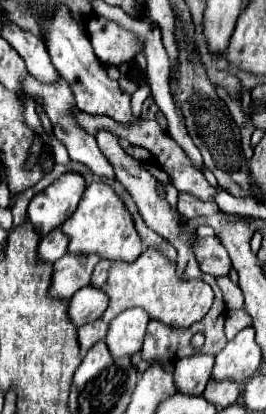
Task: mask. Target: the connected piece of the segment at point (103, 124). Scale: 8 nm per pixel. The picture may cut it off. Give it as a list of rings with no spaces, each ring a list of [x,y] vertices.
[[[77,107],[73,109],[73,114],[78,124],[82,128],[85,128],[89,134],[95,134],[99,128],[107,128],[107,130],[111,130],[117,138],[127,138],[131,144],[137,144],[137,146],[147,148],[147,150],[153,154],[155,162],[169,174],[171,184],[173,184],[179,192],[189,192],[189,194],[195,194],[197,198],[213,200],[213,196],[215,196],[217,190],[203,178],[201,170],[197,170],[197,166],[195,166],[195,164],[191,162],[191,158],[183,152],[183,148],[181,148],[165,130],[161,130],[155,120],[139,120],[139,122],[133,124],[133,126],[121,126],[121,124],[117,124],[117,122],[113,122],[111,118],[105,118],[105,116],[89,116],[89,114],[81,112]]]

